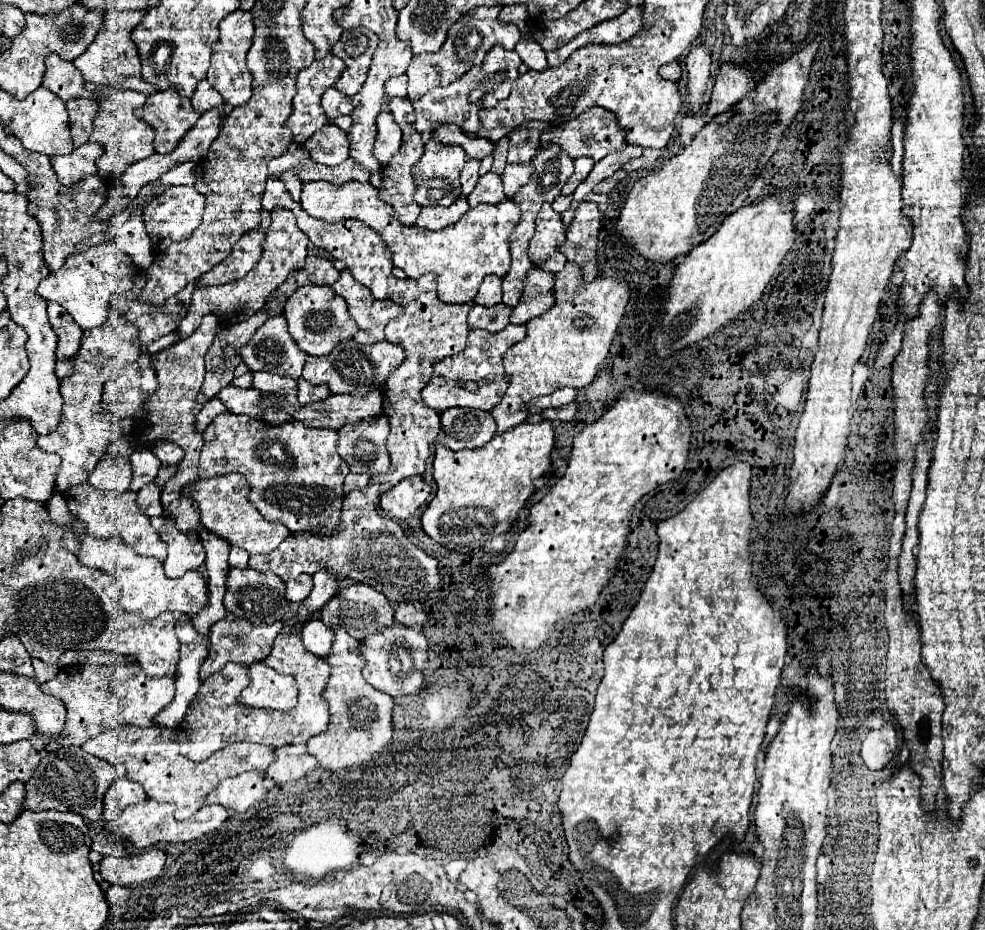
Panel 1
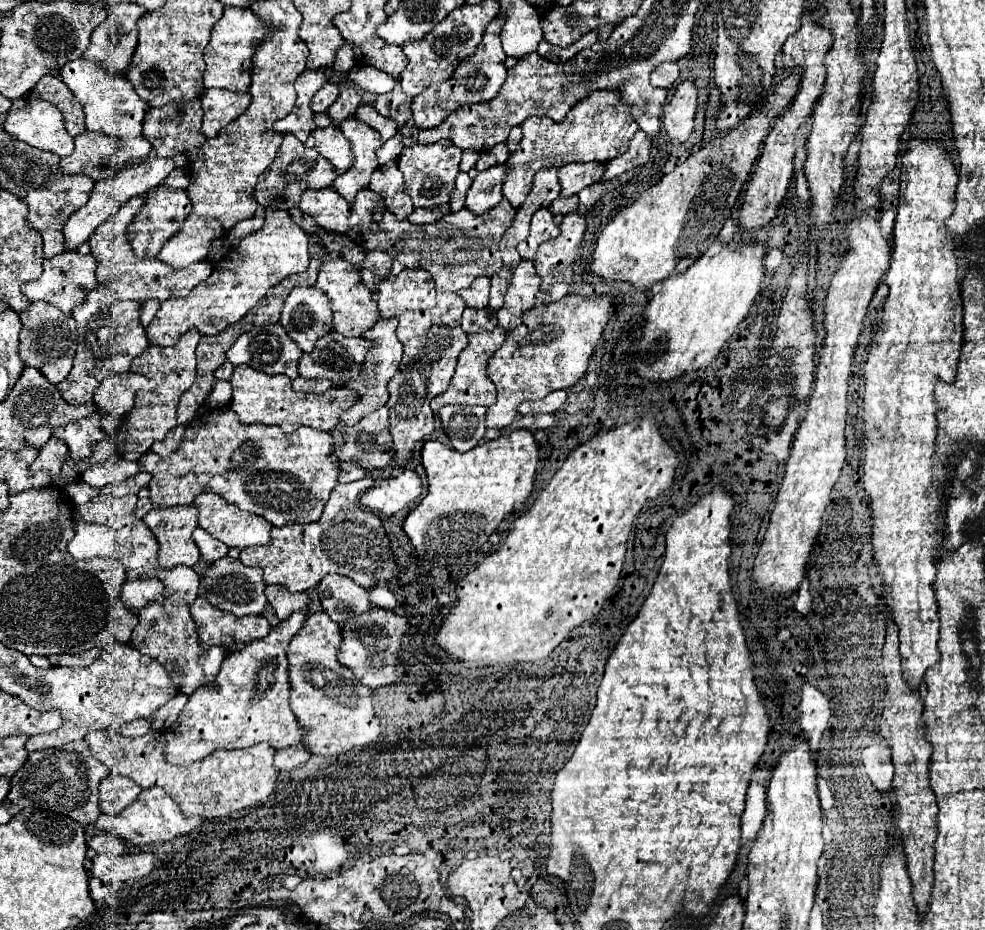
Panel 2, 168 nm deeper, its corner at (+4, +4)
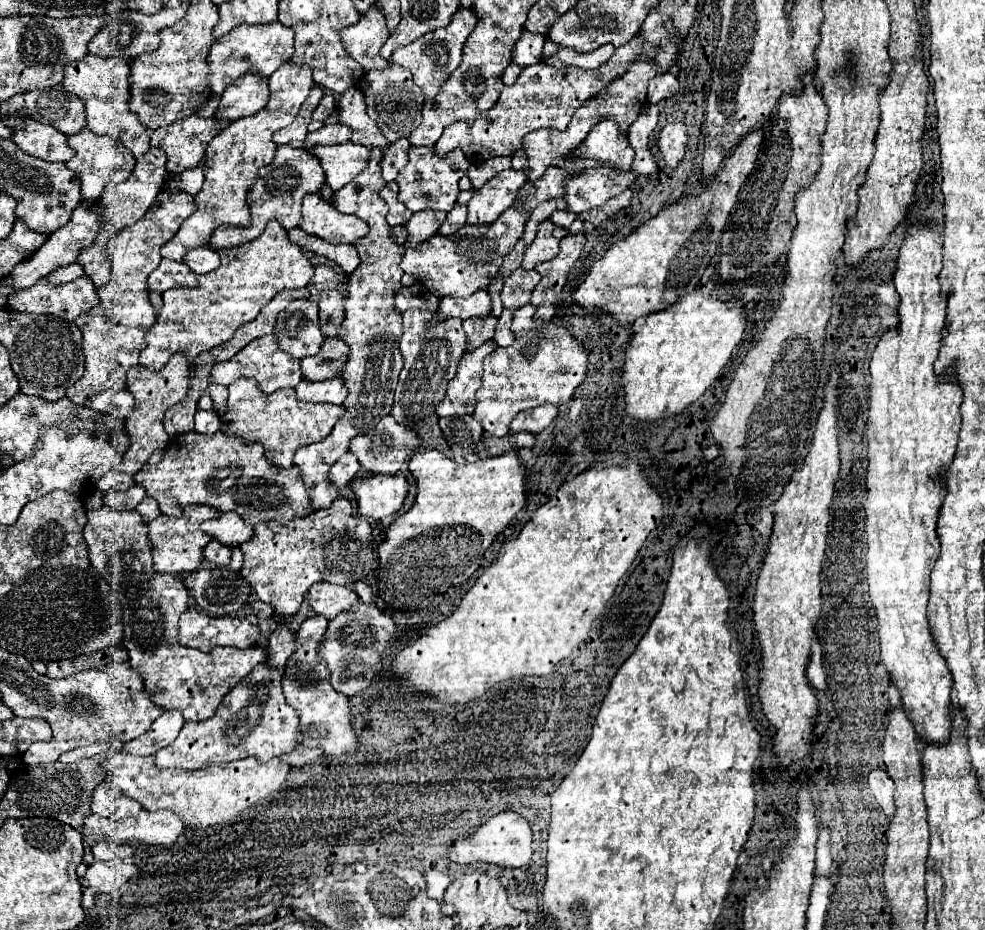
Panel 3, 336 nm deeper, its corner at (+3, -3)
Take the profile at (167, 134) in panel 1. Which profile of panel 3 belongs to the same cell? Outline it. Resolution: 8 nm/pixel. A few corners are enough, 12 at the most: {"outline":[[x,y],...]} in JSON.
{"outline":[[190,115],[150,131],[168,171],[196,169],[218,123]]}

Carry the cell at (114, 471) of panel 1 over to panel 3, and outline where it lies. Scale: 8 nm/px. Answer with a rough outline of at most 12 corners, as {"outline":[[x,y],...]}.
{"outline":[[106,473],[96,487],[106,491],[126,491],[134,485],[132,475]]}

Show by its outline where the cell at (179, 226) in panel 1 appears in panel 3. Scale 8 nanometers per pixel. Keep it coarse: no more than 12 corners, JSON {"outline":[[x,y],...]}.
{"outline":[[162,189],[108,243],[110,281],[74,323],[74,405],[124,389],[156,313],[146,277],[196,209]]}

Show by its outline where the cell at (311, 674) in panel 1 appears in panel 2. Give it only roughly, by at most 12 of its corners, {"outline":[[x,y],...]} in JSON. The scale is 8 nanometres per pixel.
{"outline":[[307,612],[231,652],[165,732],[169,764],[301,742],[287,646]]}

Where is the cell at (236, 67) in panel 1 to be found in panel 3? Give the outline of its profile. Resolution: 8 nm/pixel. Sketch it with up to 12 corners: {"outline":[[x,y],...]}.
{"outline":[[280,21],[234,27],[208,55],[212,95],[292,57]]}

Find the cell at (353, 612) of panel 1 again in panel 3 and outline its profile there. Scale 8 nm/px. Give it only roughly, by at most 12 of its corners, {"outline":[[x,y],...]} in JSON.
{"outline":[[320,581],[308,589],[318,615],[334,619],[358,603],[350,587]]}

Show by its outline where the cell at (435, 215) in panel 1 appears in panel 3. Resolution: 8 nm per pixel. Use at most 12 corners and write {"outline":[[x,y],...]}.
{"outline":[[418,211],[406,223],[412,245],[430,239],[446,213]]}

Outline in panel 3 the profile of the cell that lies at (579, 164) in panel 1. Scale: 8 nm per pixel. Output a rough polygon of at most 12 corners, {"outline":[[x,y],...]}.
{"outline":[[586,169],[566,179],[566,209],[590,211],[636,179],[634,171]]}

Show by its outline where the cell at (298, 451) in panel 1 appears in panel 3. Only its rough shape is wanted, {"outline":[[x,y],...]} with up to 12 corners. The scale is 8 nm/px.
{"outline":[[216,431],[170,439],[134,481],[164,515],[204,503],[246,525],[310,507],[298,465]]}

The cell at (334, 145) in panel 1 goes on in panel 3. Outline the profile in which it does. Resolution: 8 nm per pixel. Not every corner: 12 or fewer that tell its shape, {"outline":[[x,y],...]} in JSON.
{"outline":[[350,141],[314,145],[332,191],[368,165],[368,149]]}

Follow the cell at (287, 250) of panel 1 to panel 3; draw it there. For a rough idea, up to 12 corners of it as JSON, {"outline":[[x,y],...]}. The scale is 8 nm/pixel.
{"outline":[[276,219],[174,287],[146,333],[158,371],[226,343],[282,289],[314,275]]}

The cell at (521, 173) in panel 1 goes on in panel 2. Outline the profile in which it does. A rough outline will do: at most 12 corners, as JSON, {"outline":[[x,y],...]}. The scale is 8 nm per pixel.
{"outline":[[617,90],[563,122],[533,116],[503,194],[519,208],[537,170],[609,162],[639,130]]}

